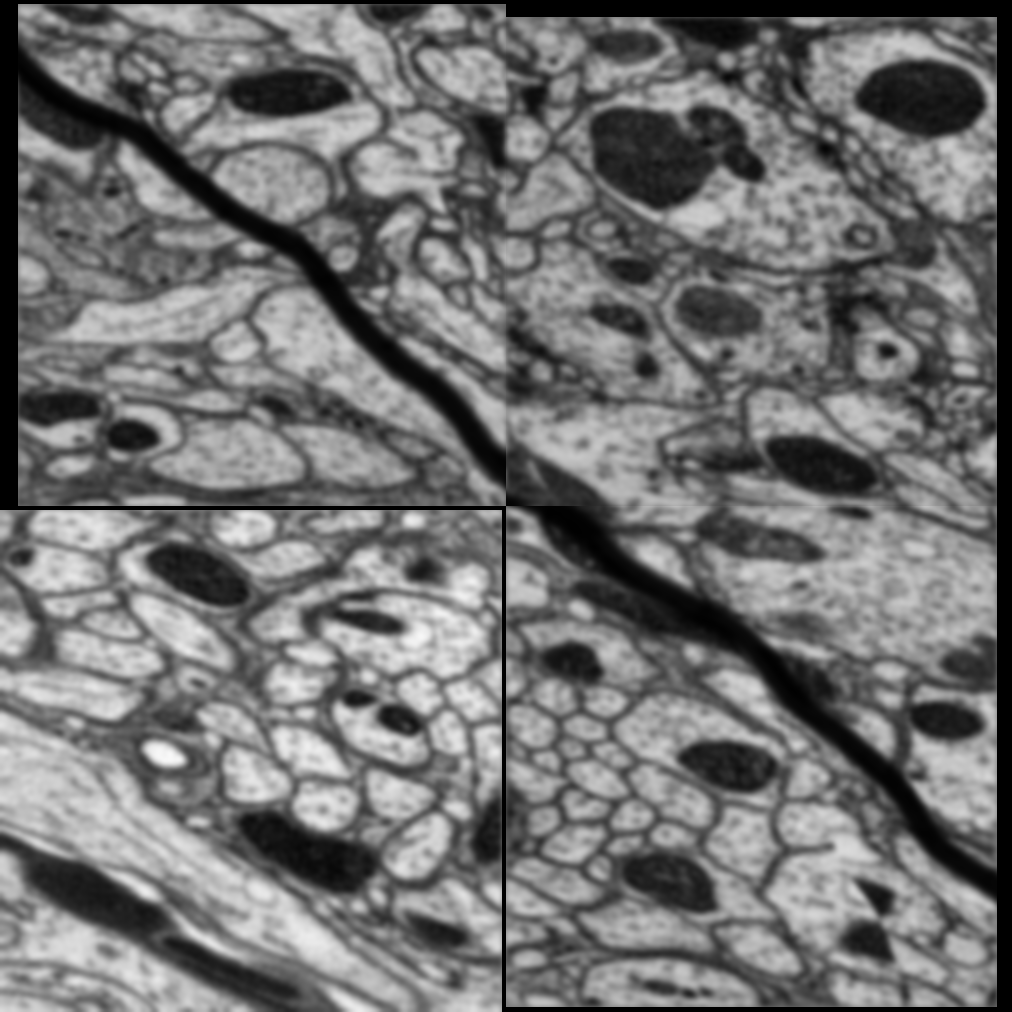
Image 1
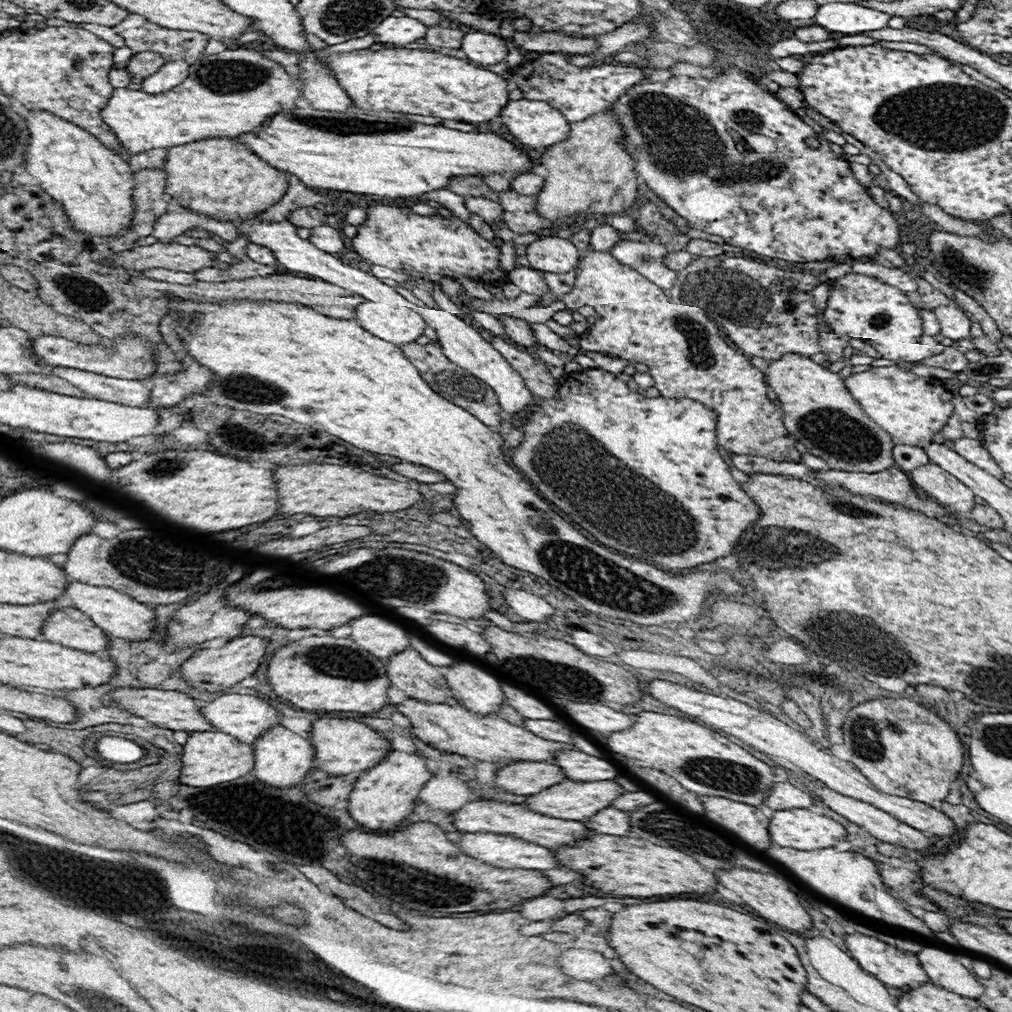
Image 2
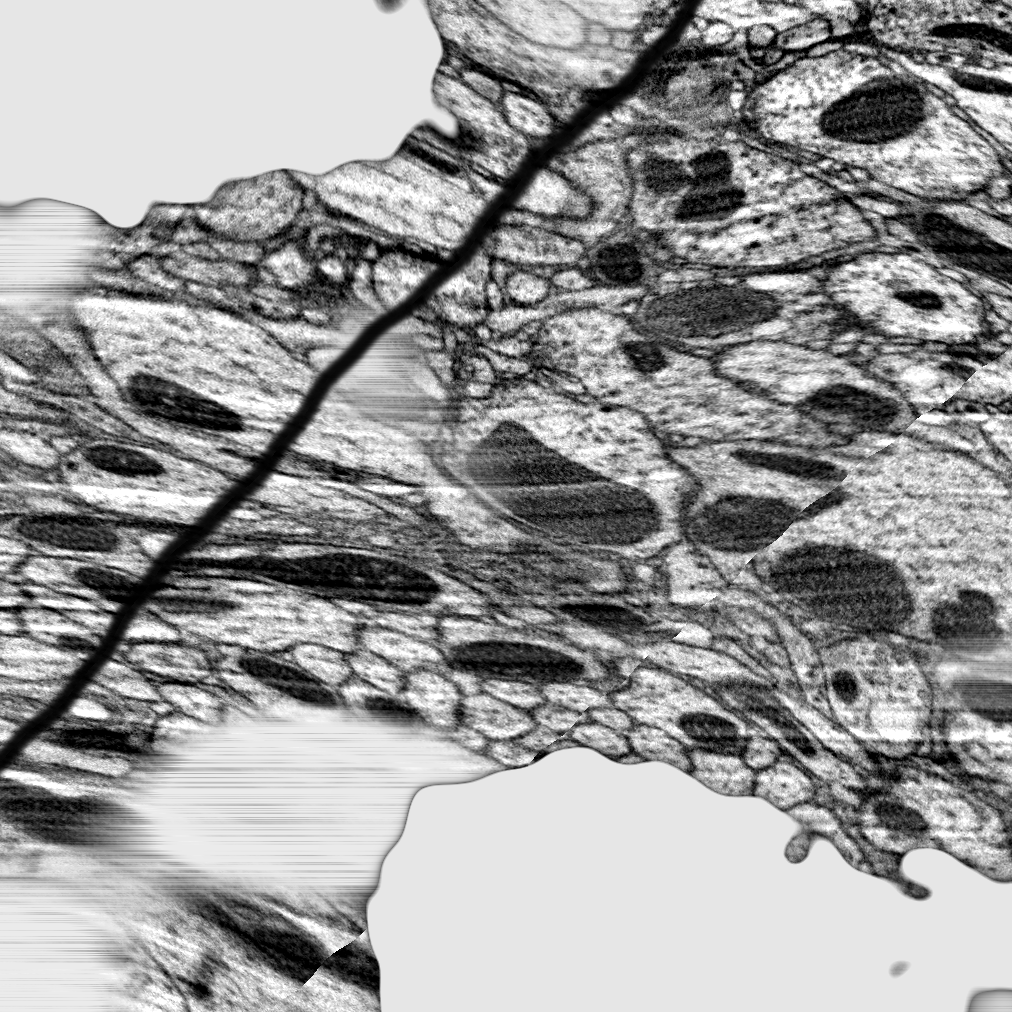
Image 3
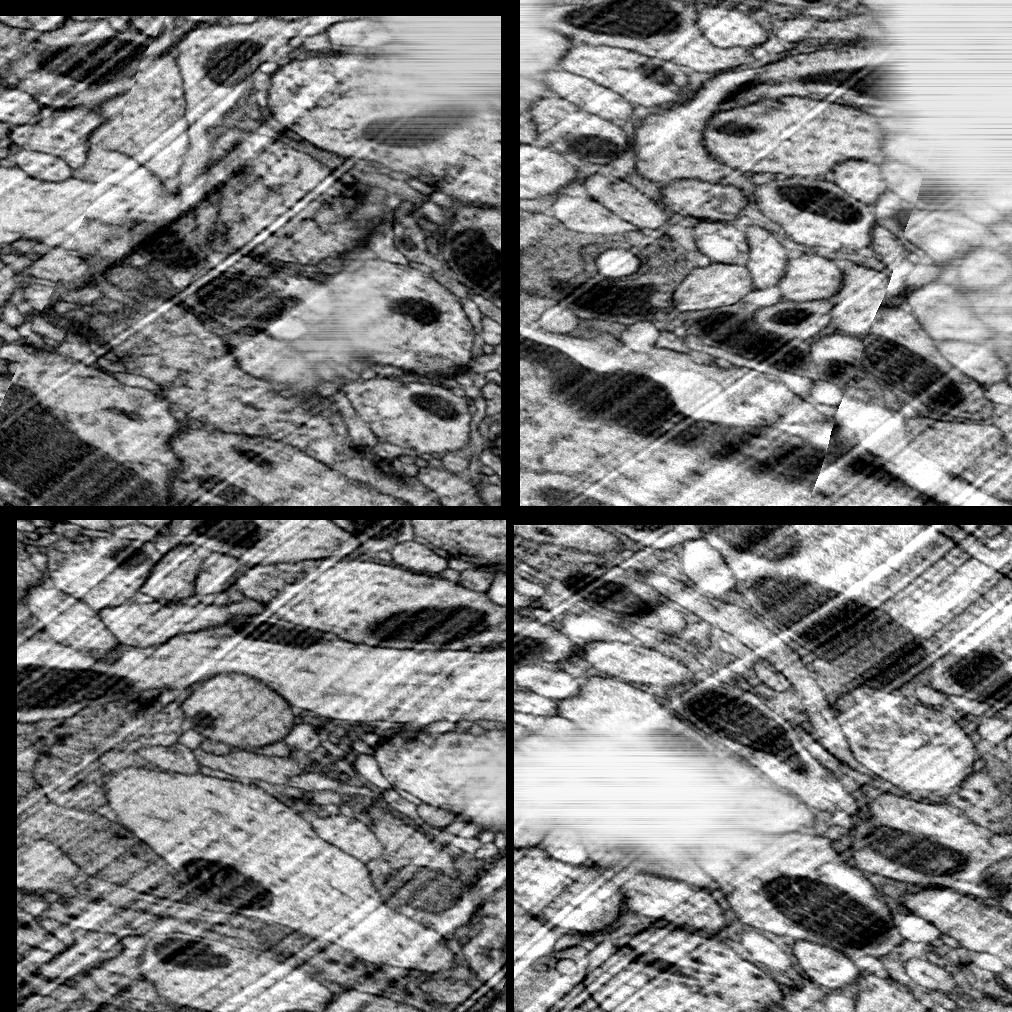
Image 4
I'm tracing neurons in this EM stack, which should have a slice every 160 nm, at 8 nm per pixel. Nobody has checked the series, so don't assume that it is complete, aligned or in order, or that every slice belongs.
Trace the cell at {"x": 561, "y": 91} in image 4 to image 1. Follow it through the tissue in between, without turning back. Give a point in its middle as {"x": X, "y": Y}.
{"x": 184, "y": 631}

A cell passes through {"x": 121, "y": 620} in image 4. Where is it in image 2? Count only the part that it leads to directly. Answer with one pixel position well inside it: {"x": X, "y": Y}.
{"x": 236, "y": 92}

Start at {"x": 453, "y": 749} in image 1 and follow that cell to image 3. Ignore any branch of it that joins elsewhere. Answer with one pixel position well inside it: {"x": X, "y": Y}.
{"x": 365, "y": 701}

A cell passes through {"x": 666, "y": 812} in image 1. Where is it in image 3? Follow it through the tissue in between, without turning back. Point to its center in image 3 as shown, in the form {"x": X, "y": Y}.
{"x": 663, "y": 752}

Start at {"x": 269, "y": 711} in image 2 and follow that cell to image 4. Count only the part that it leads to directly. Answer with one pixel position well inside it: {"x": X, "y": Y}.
{"x": 728, "y": 245}

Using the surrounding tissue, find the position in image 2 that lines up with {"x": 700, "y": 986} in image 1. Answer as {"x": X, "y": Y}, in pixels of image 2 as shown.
{"x": 732, "y": 937}

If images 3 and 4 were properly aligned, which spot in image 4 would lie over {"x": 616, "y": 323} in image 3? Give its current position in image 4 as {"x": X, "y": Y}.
{"x": 163, "y": 300}

